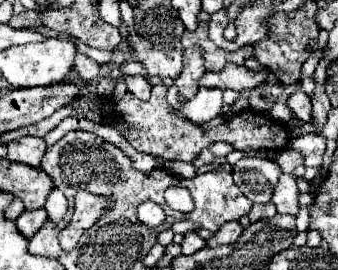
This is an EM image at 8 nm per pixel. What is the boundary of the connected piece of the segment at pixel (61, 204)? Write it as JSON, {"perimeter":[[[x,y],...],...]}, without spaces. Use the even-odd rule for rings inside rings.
{"perimeter":[[[52,188],[52,192],[46,198],[44,208],[48,212],[48,220],[54,220],[54,222],[62,220],[64,214],[66,214],[66,196],[62,194],[62,190]]]}

